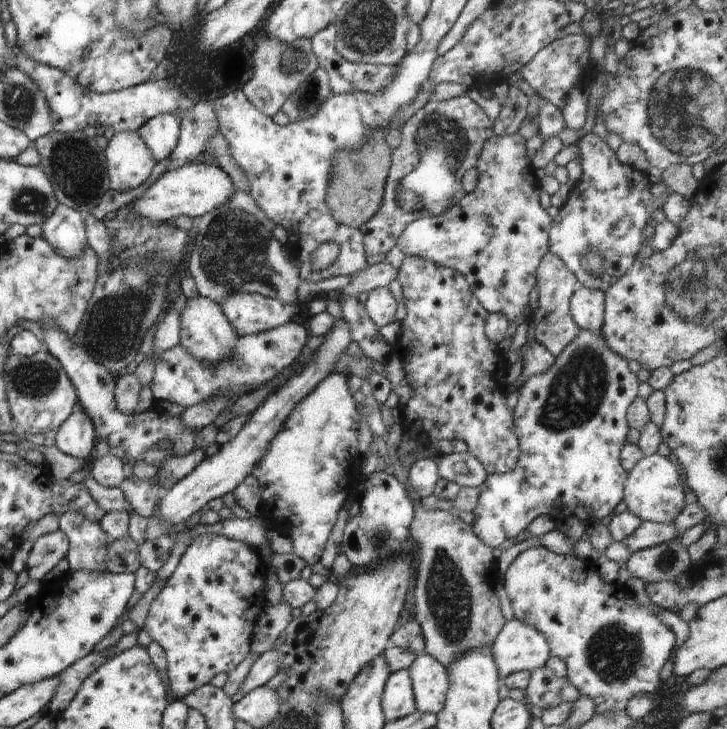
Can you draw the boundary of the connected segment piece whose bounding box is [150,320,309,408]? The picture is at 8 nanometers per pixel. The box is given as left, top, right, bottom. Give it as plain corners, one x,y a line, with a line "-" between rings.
291,320
264,332
241,337
238,335
233,345
233,352
229,354
229,360
222,365
200,362
180,344
166,348
155,362
150,386
152,394
160,402
168,400
188,408
214,396
220,390
235,392
242,386
259,387
296,361
308,339
306,328

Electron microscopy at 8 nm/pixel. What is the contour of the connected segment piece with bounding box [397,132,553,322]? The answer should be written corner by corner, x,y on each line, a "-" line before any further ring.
518,132
511,135
496,136
492,135
485,143
482,152
477,160
478,182
477,186
471,193
464,193
455,205
448,212
437,216
418,218
412,221
400,235
397,240
397,245
405,255
419,256
431,260
433,263
440,266
450,267
452,270
459,272
467,280
468,286
471,288
473,295
478,299
478,302
489,313
501,313
510,322
522,322
524,317
524,308
528,304
528,298
532,288
537,284
537,268
539,267
542,257
549,251
549,230
551,229
553,218
548,215
546,209
542,208
539,201
539,194
541,191
540,182
538,179
539,171
536,170
532,162
526,159
526,140

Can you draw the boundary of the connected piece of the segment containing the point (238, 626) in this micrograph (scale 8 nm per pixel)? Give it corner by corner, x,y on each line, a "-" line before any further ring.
204,533
194,535
184,551
176,570
150,606
143,624
150,638
158,642
166,653
169,692
183,698
197,688
210,683
220,672
235,669
252,648
251,640
258,613
266,606
266,565
245,542
224,535

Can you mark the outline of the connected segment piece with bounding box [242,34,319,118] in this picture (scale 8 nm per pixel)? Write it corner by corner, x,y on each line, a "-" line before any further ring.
265,35
258,40
252,54
254,73
242,88
245,97
264,115
272,118
281,110
292,91
295,91
318,68
316,55
311,47
311,39
296,39
283,43

